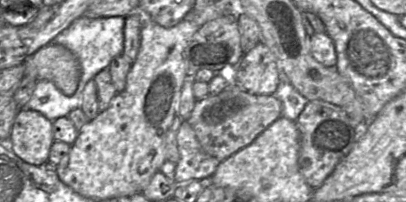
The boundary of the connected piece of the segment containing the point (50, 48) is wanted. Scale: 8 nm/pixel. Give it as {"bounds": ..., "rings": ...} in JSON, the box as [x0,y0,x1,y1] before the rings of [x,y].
{"bounds":[24,45,81,96],"rings":[[[46,45],[28,57],[24,64],[25,76],[37,81],[49,80],[67,96],[76,92],[81,66],[75,54],[63,45]]]}

